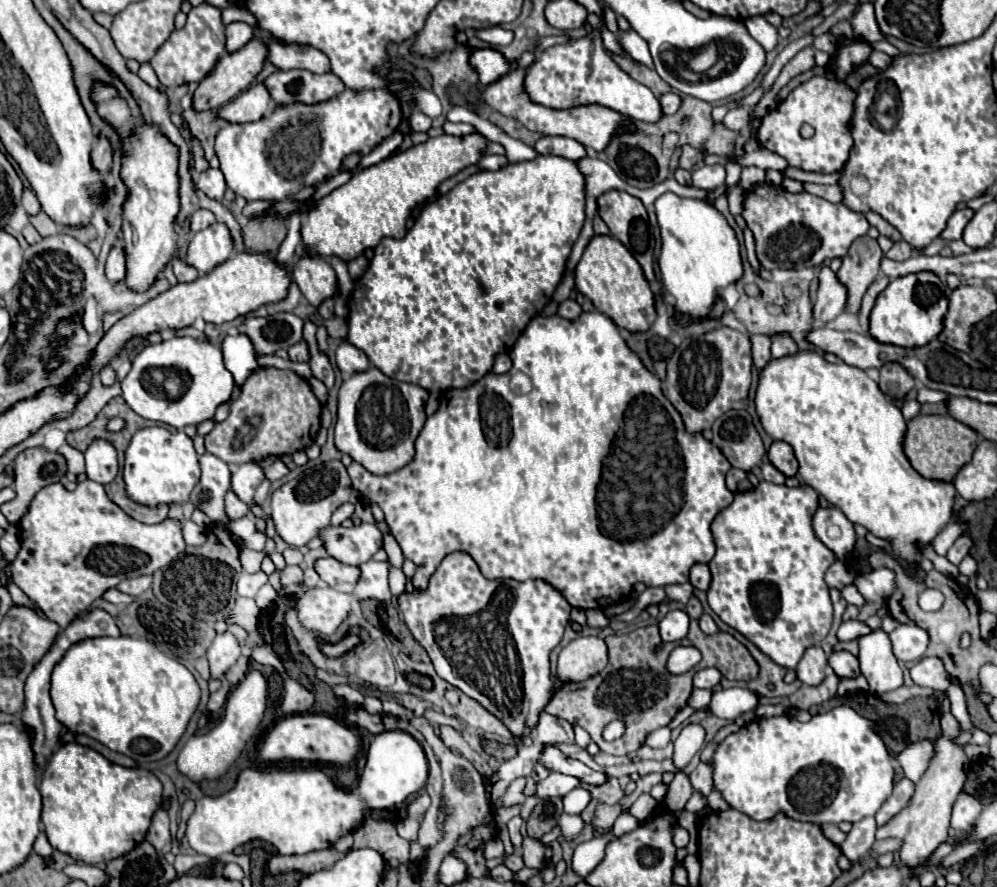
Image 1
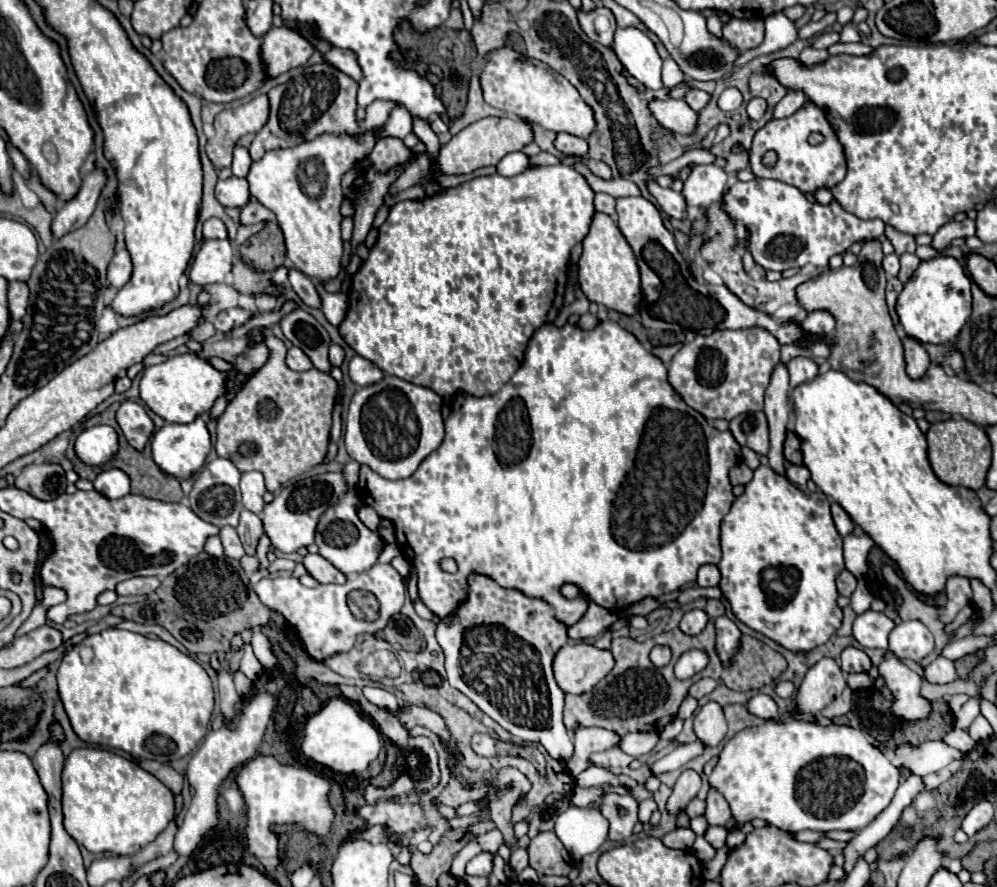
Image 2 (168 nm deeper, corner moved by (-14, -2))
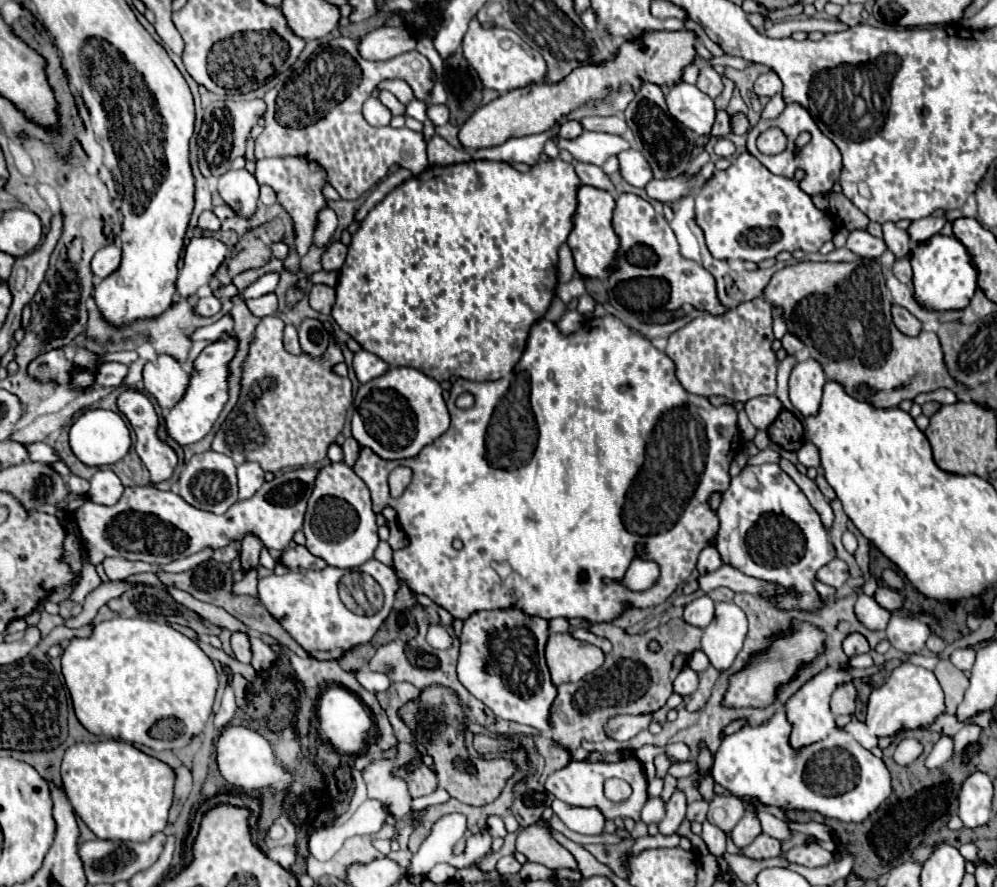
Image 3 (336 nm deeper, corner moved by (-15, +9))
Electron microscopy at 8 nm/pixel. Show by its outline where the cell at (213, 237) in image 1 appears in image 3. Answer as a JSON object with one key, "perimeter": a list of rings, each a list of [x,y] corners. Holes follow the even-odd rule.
{"perimeter":[[[193,237],[185,247],[183,269],[177,277],[177,293],[185,299],[207,285],[227,255],[227,245],[213,237]]]}

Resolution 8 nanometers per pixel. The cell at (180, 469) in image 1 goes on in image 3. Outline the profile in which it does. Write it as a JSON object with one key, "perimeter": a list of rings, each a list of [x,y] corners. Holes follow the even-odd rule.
{"perimeter":[[[223,333],[219,339],[215,339],[213,343],[209,343],[193,361],[193,371],[191,371],[191,381],[187,385],[187,393],[183,395],[183,399],[165,413],[165,427],[167,433],[179,443],[179,445],[187,445],[187,443],[195,443],[199,439],[203,439],[215,419],[219,417],[225,401],[229,399],[229,385],[227,385],[227,377],[229,377],[229,363],[237,353],[237,339],[231,333]]]}

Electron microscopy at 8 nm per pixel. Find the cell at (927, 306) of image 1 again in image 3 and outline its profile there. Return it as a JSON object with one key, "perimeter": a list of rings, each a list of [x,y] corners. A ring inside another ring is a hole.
{"perimeter":[[[937,233],[935,237],[917,243],[909,259],[913,265],[915,299],[923,307],[933,311],[945,311],[945,309],[963,309],[969,305],[977,289],[977,269],[965,245],[957,237],[947,237]]]}

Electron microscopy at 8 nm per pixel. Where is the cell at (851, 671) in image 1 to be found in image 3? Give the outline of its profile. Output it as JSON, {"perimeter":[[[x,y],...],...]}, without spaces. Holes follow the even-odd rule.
{"perimeter":[[[851,633],[851,635],[843,641],[843,651],[845,651],[847,659],[851,659],[851,657],[855,657],[855,655],[867,653],[867,651],[869,651],[869,643],[867,643],[867,639],[865,639],[861,633]]]}

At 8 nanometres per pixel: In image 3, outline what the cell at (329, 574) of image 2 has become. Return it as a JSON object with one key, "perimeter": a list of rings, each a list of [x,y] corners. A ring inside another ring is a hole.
{"perimeter":[[[297,545],[295,549],[287,549],[281,555],[281,563],[289,569],[325,569],[325,561],[311,555],[303,545]]]}

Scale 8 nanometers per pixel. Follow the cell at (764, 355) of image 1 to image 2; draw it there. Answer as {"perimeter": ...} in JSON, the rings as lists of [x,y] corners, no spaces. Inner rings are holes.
{"perimeter":[[[778,362],[770,386],[766,390],[766,406],[764,414],[770,424],[770,452],[768,462],[770,468],[774,468],[778,474],[784,474],[784,456],[782,456],[782,444],[786,438],[786,422],[790,414],[790,382],[788,382],[788,368],[784,362]]]}

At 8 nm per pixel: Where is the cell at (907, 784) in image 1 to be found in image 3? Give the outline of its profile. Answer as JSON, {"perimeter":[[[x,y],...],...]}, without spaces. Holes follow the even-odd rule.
{"perimeter":[[[967,723],[961,727],[961,731],[955,735],[955,753],[963,751],[967,745],[975,743],[981,733],[981,727],[977,723]]]}

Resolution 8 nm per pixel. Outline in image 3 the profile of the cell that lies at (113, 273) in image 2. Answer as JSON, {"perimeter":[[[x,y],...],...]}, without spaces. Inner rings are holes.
{"perimeter":[[[107,245],[93,255],[91,271],[95,277],[105,279],[119,267],[119,261],[121,261],[121,249],[117,245]]]}

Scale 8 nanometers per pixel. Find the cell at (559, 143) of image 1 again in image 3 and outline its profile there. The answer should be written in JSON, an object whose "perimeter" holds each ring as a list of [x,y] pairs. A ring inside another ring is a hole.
{"perimeter":[[[565,121],[565,123],[561,125],[561,129],[559,129],[559,135],[561,135],[563,139],[575,139],[575,137],[581,135],[581,131],[583,131],[583,127],[581,127],[579,121]]]}

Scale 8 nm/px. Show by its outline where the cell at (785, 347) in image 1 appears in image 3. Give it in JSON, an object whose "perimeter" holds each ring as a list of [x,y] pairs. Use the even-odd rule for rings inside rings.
{"perimeter":[[[807,359],[803,363],[797,363],[789,379],[789,397],[793,407],[803,417],[811,417],[811,413],[819,411],[823,385],[825,385],[825,375],[817,361]]]}

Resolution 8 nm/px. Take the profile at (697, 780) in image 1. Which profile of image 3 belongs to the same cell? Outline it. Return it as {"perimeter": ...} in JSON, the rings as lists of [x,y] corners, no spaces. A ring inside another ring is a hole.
{"perimeter":[[[715,795],[715,799],[709,805],[707,821],[717,825],[719,829],[723,829],[725,835],[729,837],[733,827],[743,817],[743,813],[745,813],[745,807],[737,797],[719,797],[719,795]]]}

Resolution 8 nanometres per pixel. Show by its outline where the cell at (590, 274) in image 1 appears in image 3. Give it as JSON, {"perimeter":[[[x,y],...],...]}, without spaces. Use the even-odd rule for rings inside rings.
{"perimeter":[[[581,185],[577,193],[577,209],[573,217],[573,229],[567,237],[567,245],[573,253],[575,267],[583,277],[595,277],[595,279],[605,279],[609,275],[609,265],[617,257],[619,249],[619,239],[613,231],[611,225],[611,215],[615,209],[615,199],[611,197],[609,191],[595,189],[591,185]]]}

